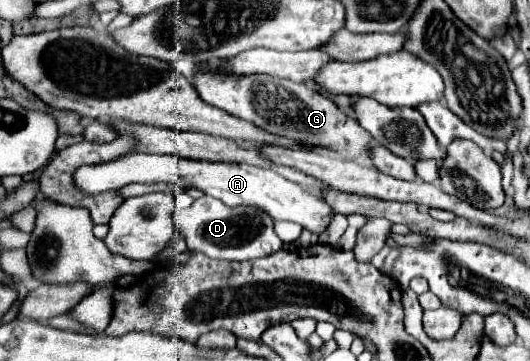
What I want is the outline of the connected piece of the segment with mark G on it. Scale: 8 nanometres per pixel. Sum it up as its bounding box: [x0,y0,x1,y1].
[193,72,369,160]

